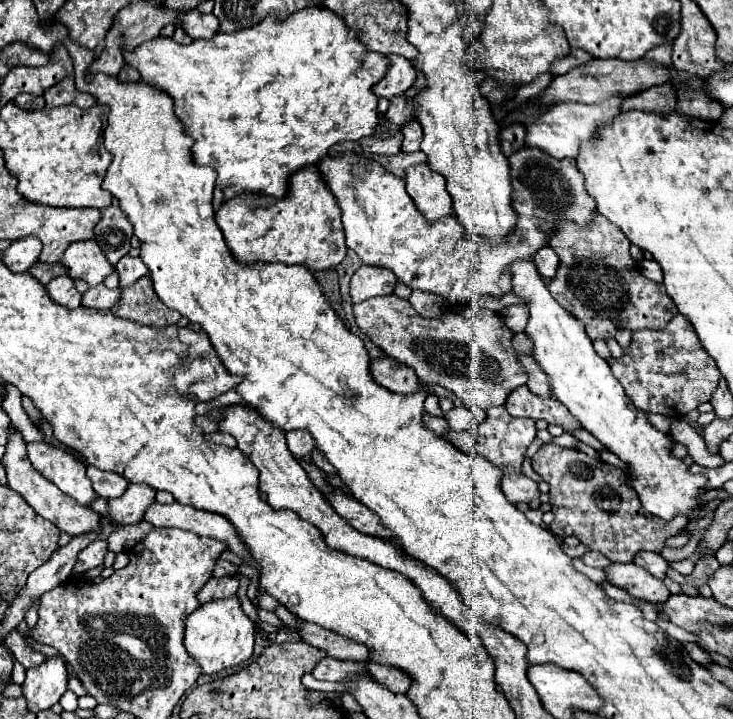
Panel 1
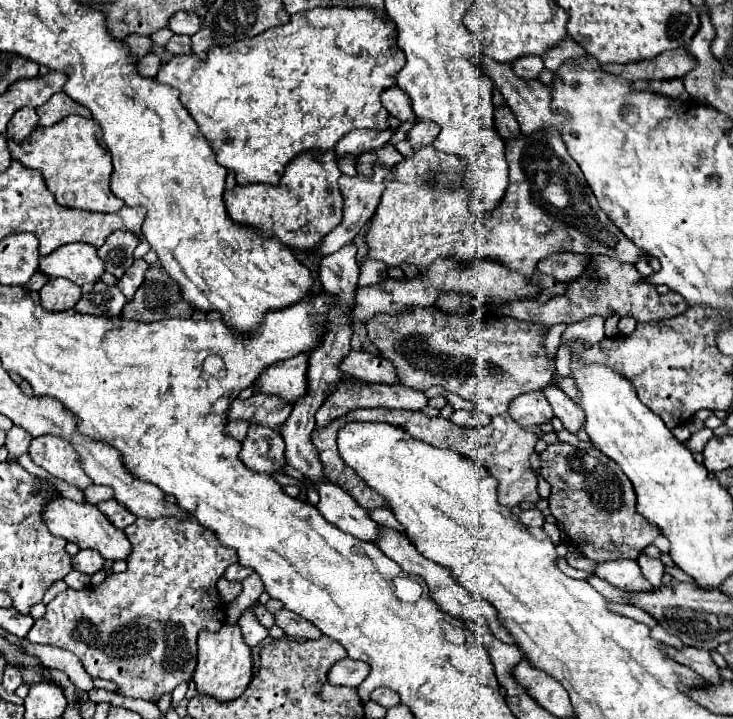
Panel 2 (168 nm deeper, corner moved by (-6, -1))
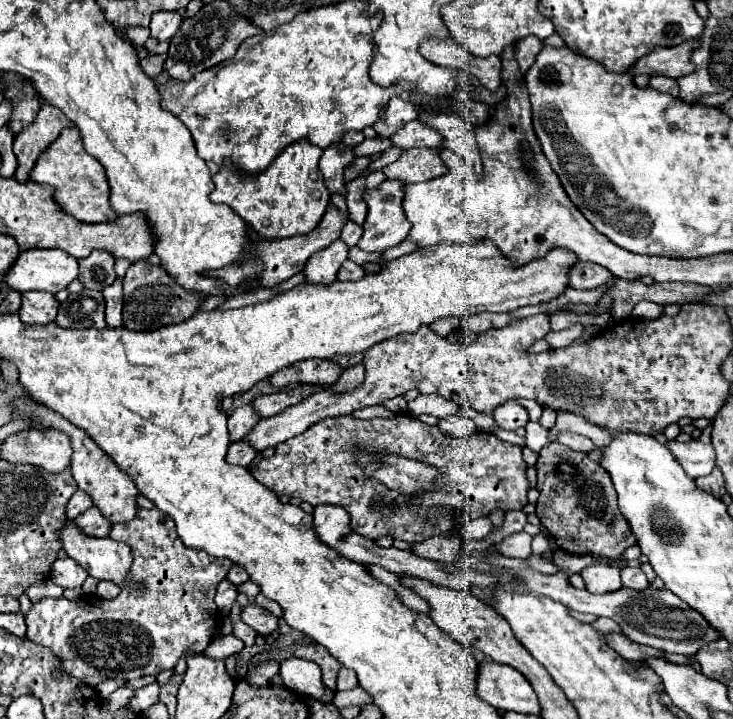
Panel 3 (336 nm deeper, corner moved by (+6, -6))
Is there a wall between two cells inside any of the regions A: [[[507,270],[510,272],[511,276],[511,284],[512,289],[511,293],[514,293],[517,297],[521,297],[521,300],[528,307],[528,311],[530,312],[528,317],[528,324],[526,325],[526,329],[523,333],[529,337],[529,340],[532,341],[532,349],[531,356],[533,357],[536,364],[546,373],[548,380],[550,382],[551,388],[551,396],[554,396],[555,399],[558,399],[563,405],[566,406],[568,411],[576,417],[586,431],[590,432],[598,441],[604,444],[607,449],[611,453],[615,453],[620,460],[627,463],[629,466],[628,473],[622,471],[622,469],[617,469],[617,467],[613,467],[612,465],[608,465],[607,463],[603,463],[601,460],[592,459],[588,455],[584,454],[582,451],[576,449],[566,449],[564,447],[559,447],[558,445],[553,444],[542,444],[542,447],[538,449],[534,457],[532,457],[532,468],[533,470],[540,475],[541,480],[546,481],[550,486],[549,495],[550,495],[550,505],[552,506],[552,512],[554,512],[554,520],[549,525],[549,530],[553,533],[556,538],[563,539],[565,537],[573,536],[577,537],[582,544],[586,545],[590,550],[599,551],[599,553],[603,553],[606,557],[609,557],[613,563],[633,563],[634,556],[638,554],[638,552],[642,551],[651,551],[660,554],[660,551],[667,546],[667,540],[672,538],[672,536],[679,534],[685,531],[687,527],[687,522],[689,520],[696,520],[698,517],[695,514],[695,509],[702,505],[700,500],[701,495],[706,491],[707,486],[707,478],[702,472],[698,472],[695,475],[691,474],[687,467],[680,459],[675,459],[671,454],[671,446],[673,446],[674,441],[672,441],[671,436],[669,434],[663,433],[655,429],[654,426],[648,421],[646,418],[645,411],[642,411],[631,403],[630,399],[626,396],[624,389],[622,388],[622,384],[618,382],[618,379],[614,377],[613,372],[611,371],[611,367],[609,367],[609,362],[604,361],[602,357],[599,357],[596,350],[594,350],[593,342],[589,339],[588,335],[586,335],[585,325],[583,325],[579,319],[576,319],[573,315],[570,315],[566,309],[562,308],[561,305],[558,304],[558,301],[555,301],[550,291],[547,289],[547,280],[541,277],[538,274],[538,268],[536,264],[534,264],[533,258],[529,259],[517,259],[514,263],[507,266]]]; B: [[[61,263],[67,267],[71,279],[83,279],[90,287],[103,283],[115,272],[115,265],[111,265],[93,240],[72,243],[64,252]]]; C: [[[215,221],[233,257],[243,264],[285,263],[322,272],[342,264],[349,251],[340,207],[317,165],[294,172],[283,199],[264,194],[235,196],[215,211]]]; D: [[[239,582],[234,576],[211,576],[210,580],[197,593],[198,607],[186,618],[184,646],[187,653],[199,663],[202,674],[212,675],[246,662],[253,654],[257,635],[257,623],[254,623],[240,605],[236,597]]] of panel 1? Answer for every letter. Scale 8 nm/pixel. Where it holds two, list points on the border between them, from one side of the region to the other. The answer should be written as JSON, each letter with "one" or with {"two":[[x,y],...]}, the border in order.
{"A":{"two":[[628,473],[630,485],[647,512],[662,519],[681,513],[688,520]]},"B":"one","C":"one","D":{"two":[[235,596],[217,598],[201,604]]}}

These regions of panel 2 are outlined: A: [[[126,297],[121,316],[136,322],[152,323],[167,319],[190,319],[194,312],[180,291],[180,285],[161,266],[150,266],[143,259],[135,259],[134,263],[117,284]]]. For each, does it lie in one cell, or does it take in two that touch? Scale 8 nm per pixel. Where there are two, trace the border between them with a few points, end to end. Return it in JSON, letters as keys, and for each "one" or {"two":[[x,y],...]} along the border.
{"A":{"two":[[149,267],[144,273],[144,279],[141,284],[127,302]]}}

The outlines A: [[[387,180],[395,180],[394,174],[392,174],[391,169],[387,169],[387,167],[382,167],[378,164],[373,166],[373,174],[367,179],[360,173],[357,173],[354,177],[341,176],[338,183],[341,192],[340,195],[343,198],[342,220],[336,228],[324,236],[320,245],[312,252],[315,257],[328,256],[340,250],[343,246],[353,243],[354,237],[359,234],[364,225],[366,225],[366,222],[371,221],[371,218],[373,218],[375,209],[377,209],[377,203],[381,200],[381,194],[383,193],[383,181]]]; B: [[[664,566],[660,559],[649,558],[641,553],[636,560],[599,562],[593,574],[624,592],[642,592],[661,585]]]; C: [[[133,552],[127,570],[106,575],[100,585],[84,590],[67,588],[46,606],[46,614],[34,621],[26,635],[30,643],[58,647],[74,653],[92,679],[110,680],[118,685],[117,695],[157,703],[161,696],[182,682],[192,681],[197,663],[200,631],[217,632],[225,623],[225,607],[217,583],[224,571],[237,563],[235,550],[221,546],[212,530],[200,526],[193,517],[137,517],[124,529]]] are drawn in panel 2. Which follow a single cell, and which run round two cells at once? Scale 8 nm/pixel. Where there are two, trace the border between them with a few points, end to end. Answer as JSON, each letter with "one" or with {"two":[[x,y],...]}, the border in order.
{"A":"one","B":{"two":[[636,560],[635,562],[643,577],[652,586]]},"C":"one"}

